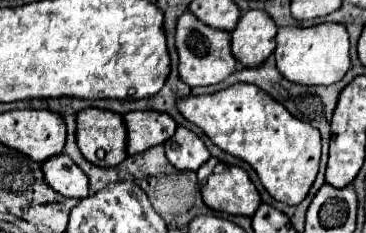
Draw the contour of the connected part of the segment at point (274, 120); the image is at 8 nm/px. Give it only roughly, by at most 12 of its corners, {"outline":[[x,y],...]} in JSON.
{"outline":[[253,84],[179,100],[213,144],[299,204],[317,128]]}

